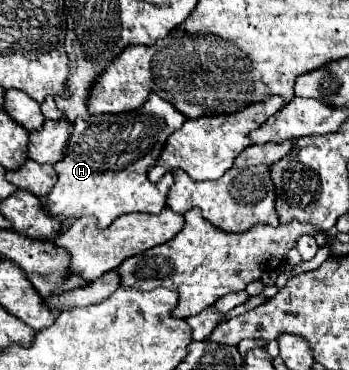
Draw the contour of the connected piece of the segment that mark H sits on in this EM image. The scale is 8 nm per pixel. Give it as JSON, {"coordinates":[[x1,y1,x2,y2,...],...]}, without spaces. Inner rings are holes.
{"coordinates":[[154,93,138,111,94,115,88,121,76,119,68,153,54,165,58,183,46,195,46,211,64,221,94,217,102,229,124,213,160,213,166,205,166,197,152,193,146,169,160,155,168,135,184,121,186,117,180,115,180,111]]}

